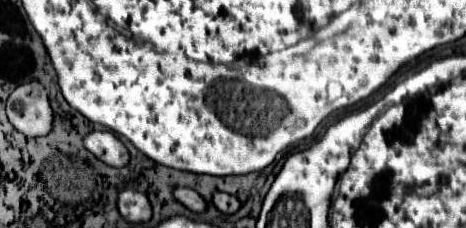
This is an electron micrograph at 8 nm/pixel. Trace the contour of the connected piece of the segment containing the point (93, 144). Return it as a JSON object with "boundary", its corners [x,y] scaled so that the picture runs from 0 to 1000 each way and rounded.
{"boundary":[[[195,575],[178,601],[178,636],[208,697],[238,732],[264,732],[277,706],[277,662],[238,575]]]}

